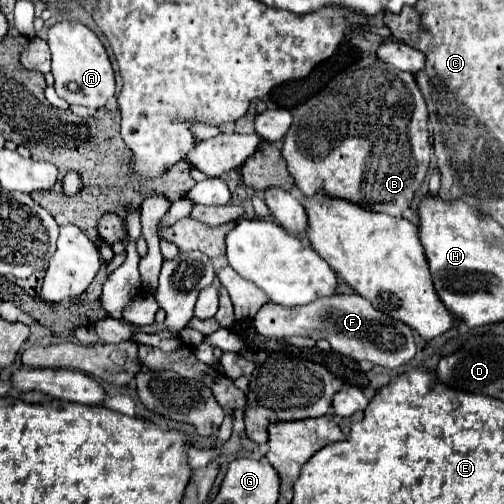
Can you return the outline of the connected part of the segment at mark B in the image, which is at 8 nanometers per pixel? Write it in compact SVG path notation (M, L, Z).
M367 57L335 75L325 89L293 109L293 123L283 139L281 155L287 161L287 169L295 179L295 185L305 197L311 199L323 191L323 195L353 201L367 211L401 217L403 211L409 209L415 191L421 187L427 175L431 151L433 147L429 143L427 131L427 107L417 87L415 75L399 71L379 59Z

